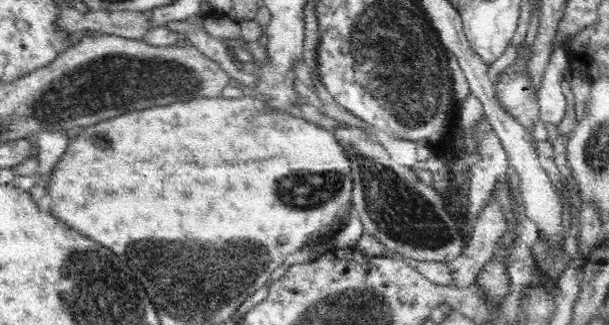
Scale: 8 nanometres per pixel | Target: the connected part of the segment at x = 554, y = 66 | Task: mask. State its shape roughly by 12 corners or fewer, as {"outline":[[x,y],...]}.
{"outline":[[555,46],[540,90],[540,120],[558,126],[567,98],[561,91],[568,54]]}

